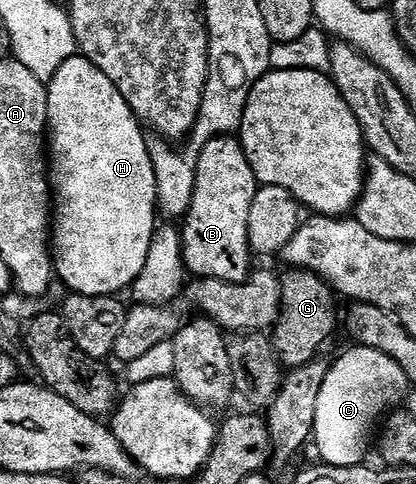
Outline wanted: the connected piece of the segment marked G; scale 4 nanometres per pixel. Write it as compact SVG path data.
M290 267L285 271L289 272L280 273L279 276L281 281L281 312L277 316L276 324L271 329L271 339L277 360L282 369L288 370L318 359L319 352L317 352L317 348L324 346L325 339L332 334L333 326L337 322L337 316L333 311L337 308L338 297L326 280L322 280L313 272L308 272L306 268Z

